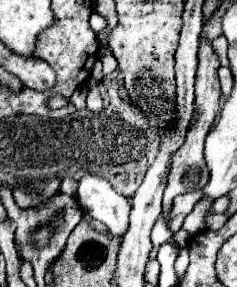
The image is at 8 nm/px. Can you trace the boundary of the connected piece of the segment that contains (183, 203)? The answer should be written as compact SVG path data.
M193 190L193 194L181 194L181 196L177 196L175 200L173 200L173 208L171 208L171 212L169 212L169 218L165 218L167 220L167 226L169 226L169 230L175 234L179 228L181 228L181 224L183 224L183 218L193 210L193 206L197 204L197 194L201 194L201 190Z

